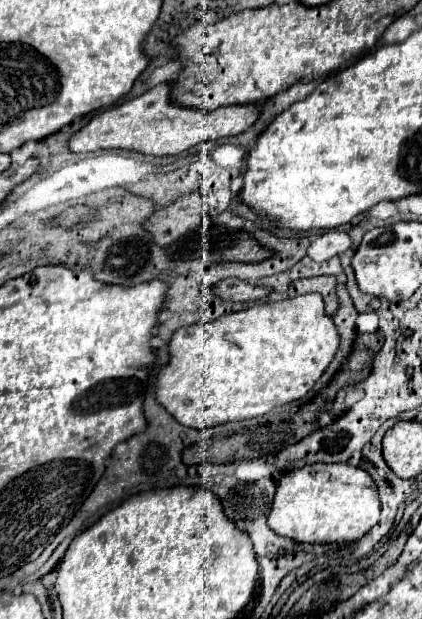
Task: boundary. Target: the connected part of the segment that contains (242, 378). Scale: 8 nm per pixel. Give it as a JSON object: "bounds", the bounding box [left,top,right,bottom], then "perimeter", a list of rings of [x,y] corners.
{"bounds":[156,294,338,430],"perimeter":[[[320,294],[256,304],[240,312],[224,314],[212,322],[196,322],[192,326],[178,328],[168,344],[170,360],[156,376],[156,400],[174,420],[198,430],[264,416],[274,406],[302,398],[324,374],[336,350],[338,332],[332,318],[324,312],[324,300]]]}

